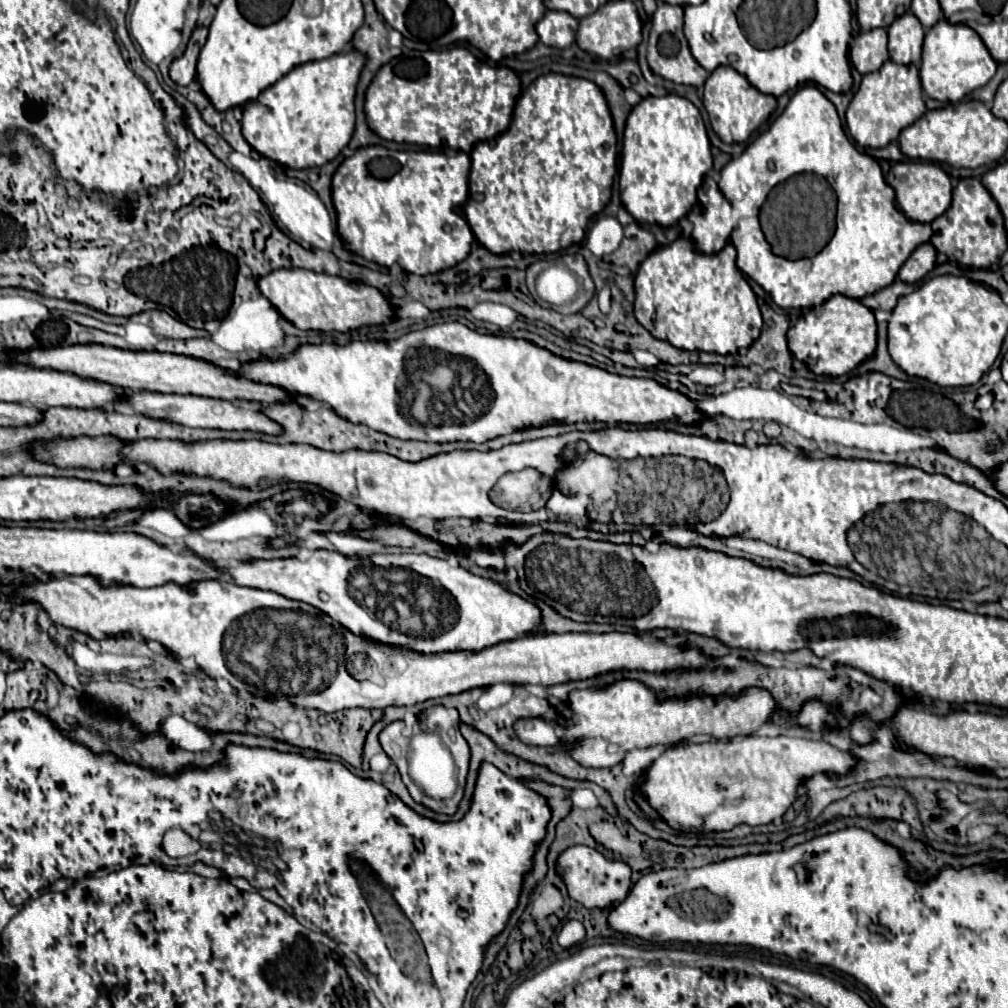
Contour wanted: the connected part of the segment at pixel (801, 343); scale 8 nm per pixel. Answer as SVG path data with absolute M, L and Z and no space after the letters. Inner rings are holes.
M832 295L824 305L804 311L788 329L790 353L816 375L840 377L856 369L876 349L876 319L874 313L858 299Z

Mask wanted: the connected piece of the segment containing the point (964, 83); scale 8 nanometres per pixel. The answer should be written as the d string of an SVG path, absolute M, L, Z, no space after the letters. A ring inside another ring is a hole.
M940 19L924 39L922 63L920 63L920 81L928 97L944 103L958 103L974 89L986 85L998 63L988 53L986 45L980 41L980 35L968 25L950 25L946 19Z

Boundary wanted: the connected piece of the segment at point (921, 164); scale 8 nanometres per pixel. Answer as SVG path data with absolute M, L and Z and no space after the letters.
M908 161L892 163L886 183L896 193L896 207L904 213L908 221L930 223L940 213L944 213L952 201L952 183L950 177L940 169L940 165L931 161Z

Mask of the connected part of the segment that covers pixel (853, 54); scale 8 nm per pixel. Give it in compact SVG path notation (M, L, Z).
M872 29L860 33L850 45L850 61L860 75L878 71L884 61L888 61L888 35L886 29Z

